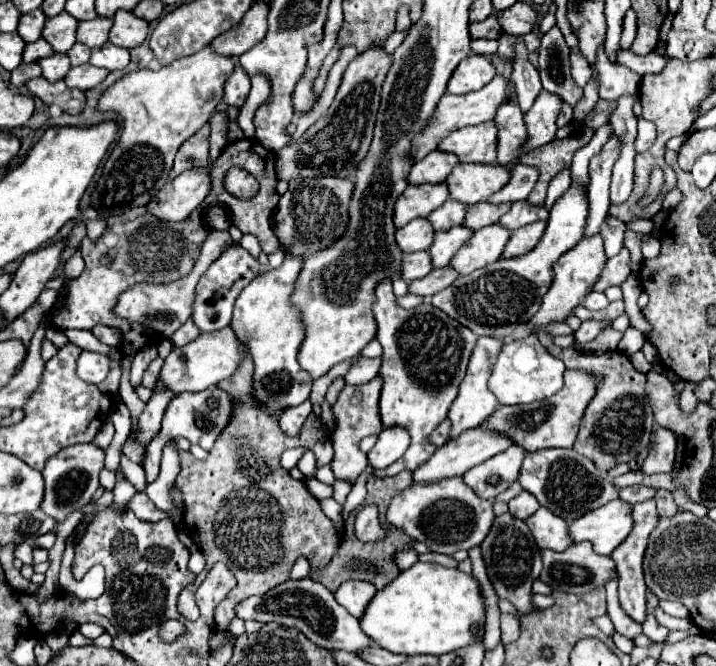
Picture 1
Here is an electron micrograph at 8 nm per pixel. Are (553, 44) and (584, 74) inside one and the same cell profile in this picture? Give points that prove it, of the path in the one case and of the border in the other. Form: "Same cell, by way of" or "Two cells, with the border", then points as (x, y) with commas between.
Two cells, with the border (571, 49), (571, 76), (573, 77), (573, 80), (576, 81), (576, 83), (581, 88), (583, 88)

